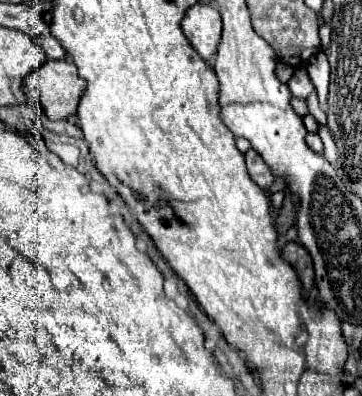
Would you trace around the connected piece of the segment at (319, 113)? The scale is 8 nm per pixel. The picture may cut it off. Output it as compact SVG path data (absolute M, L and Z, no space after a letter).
M316 91L309 95L307 98L307 103L310 109L310 113L314 116L316 121L323 125L327 125L327 116L324 108L319 105Z

